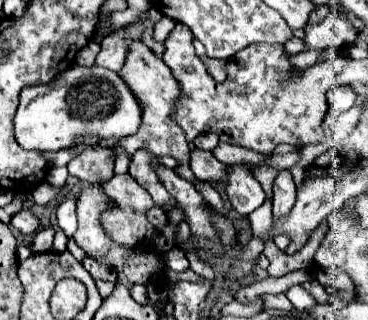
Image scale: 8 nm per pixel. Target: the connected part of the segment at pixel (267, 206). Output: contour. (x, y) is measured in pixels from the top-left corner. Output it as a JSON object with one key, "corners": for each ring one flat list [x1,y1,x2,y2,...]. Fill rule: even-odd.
{"corners":[[266,199,261,207,248,215,254,236,267,235,272,226,272,200]]}

